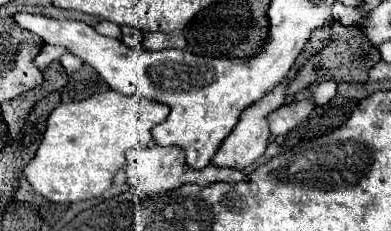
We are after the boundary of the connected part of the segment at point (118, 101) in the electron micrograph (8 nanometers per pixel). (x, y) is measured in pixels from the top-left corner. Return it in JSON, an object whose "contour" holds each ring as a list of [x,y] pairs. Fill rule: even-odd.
{"contour":[[[109,90],[79,102],[57,106],[47,118],[43,140],[25,168],[23,178],[49,202],[71,204],[101,196],[111,184],[119,168],[127,164],[127,150],[145,148],[153,136],[151,128],[165,120],[169,108],[147,98],[123,96]]]}

